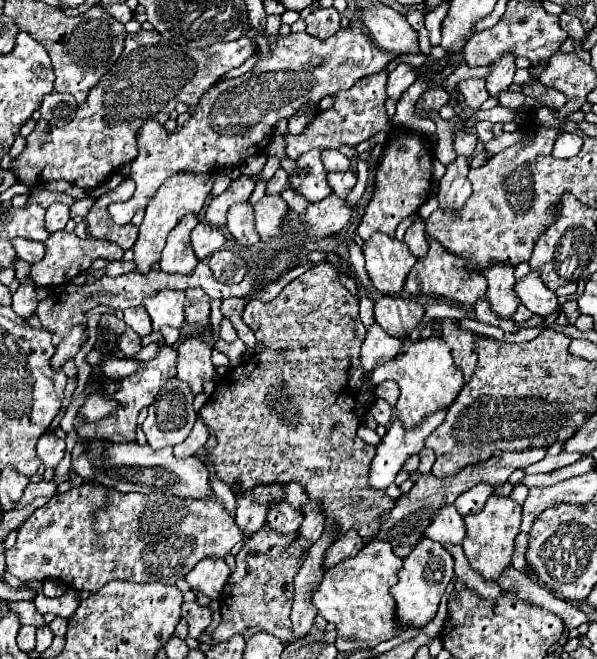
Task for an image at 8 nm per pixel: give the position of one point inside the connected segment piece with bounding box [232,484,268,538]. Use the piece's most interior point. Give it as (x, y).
(250, 515)

